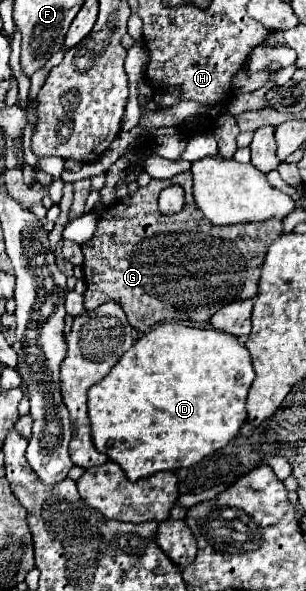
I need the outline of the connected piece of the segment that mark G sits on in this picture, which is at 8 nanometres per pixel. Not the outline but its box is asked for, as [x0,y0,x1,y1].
[81,173,281,333]

